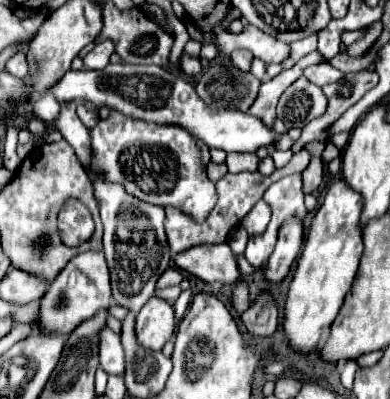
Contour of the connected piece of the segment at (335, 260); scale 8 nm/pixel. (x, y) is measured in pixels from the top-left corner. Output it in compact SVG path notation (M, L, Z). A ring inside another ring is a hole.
M340 177L330 185L324 203L320 205L320 209L312 219L304 249L296 265L294 279L288 289L284 313L284 331L286 337L290 339L290 345L296 351L308 353L318 345L322 327L334 321L338 309L342 307L344 295L352 287L352 281L358 271L358 261L364 251L362 225L360 225L362 209L364 209L362 195Z

